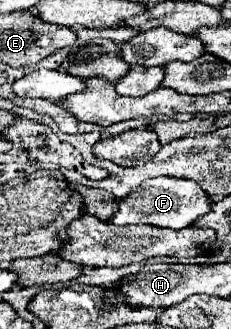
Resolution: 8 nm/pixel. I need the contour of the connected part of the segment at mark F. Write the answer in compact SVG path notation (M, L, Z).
M155 177L147 179L141 187L131 191L125 199L119 201L119 209L111 217L113 225L153 225L165 229L183 229L189 227L197 217L209 213L211 199L203 189L191 179L173 179L173 177Z

